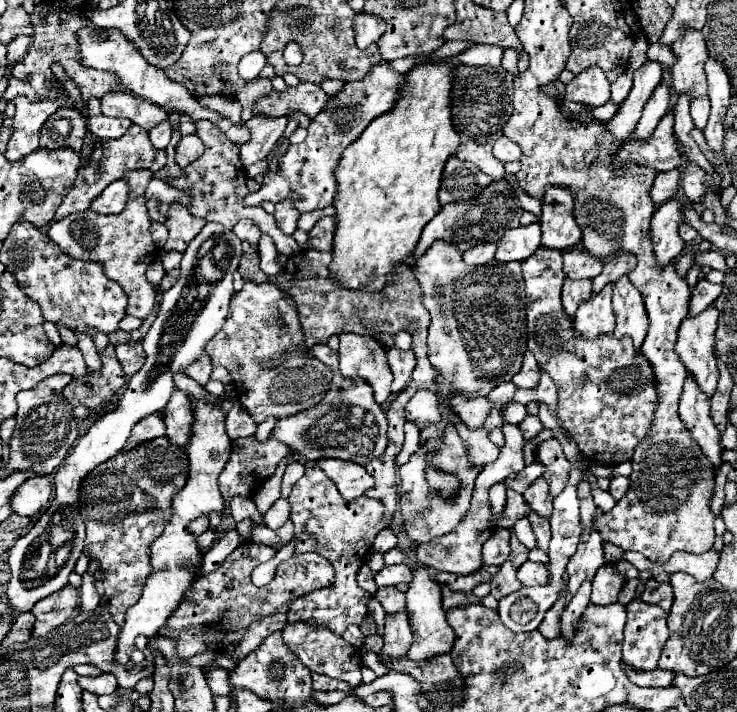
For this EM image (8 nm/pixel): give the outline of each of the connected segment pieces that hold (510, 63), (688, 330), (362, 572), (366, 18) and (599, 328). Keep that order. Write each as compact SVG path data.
M507 48L507 50L503 52L503 66L505 66L511 74L519 74L519 70L517 70L517 62L519 62L519 54Z
M709 304L697 316L685 316L679 326L675 352L681 356L685 368L695 376L699 388L711 396L717 388L719 370L715 360L715 330L719 312L715 304Z
M363 564L359 568L359 572L357 572L357 584L363 590L367 590L369 594L375 594L377 592L377 586L375 586L375 580L373 580L373 572L371 572L371 568L367 564Z
M357 14L355 16L355 40L357 48L369 48L371 44L377 44L379 38L385 32L385 20L373 14Z
M607 284L599 294L593 294L589 300L583 300L579 304L579 310L575 314L575 328L585 338L595 338L603 332L613 332L615 316L611 306L611 290L613 284Z

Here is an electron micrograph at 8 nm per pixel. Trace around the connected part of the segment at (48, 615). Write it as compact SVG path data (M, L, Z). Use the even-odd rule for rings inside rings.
M65 586L59 592L41 598L31 610L35 614L33 634L35 636L49 634L57 626L65 624L77 608L79 608L79 590L75 590L73 586Z

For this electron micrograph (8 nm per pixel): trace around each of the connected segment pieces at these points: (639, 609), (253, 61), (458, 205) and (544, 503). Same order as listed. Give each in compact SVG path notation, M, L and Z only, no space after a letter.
M639 598L627 604L627 626L623 640L623 662L633 670L649 672L657 668L667 630L667 612Z
M255 50L255 52L249 52L241 58L239 62L239 76L245 78L245 80L253 80L253 78L259 78L259 72L263 70L263 66L267 64L267 56L261 52L261 50Z
M495 180L489 188L485 188L475 200L465 200L465 202L455 202L447 204L425 228L419 238L419 244L413 252L413 258L421 258L425 250L435 242L435 240L445 240L449 244L455 244L459 250L469 250L477 244L483 242L499 242L501 236L505 236L507 230L519 226L521 218L521 204L513 192L513 188L505 180Z
M535 480L527 490L525 490L525 494L523 494L523 498L525 498L525 502L529 504L529 508L533 510L533 512L537 512L539 516L543 516L543 518L549 518L551 516L551 510L553 510L553 498L549 496L549 492L547 492L547 482L545 480Z

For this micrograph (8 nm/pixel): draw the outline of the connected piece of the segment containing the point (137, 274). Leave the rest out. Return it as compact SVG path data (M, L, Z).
M139 169L125 173L123 178L129 184L129 202L121 214L93 214L91 210L69 214L57 222L51 222L47 234L49 238L71 258L79 260L97 260L105 266L107 278L119 282L129 296L127 314L137 318L147 318L155 304L155 288L147 282L145 270L151 264L151 260L157 258L157 246L153 244L151 232L149 232L149 214L145 208L143 192L151 180L153 172Z

